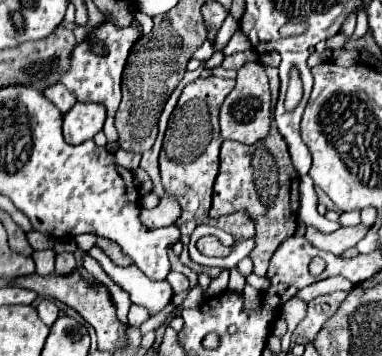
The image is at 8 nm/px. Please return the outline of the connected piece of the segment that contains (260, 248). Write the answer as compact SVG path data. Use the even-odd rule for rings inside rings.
M272 118L269 134L257 144L245 146L225 140L221 146L221 166L213 188L213 204L209 218L223 214L245 212L255 222L255 248L249 258L255 264L255 274L267 274L269 260L275 250L295 234L299 210L299 174L291 164L287 144Z

